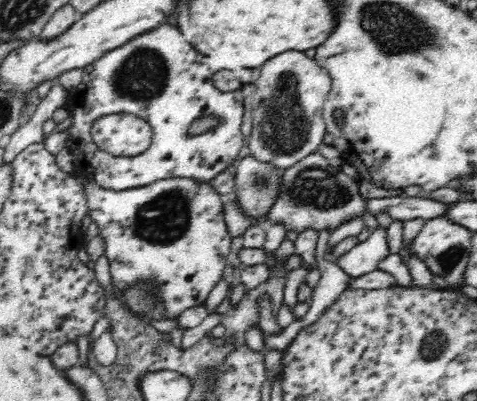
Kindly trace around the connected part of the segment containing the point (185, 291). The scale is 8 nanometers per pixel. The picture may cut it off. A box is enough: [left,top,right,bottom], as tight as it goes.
[85,179,233,321]

